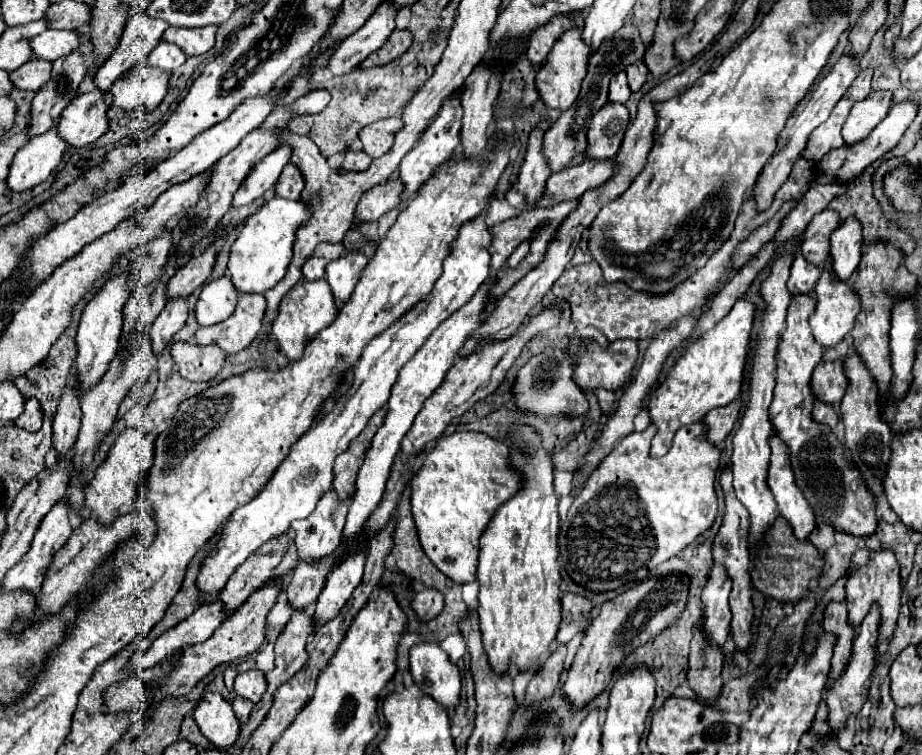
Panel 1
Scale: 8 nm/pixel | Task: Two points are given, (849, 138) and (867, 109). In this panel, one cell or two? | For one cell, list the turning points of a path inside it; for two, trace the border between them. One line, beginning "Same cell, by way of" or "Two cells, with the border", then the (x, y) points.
Same cell, by way of (857, 131)

